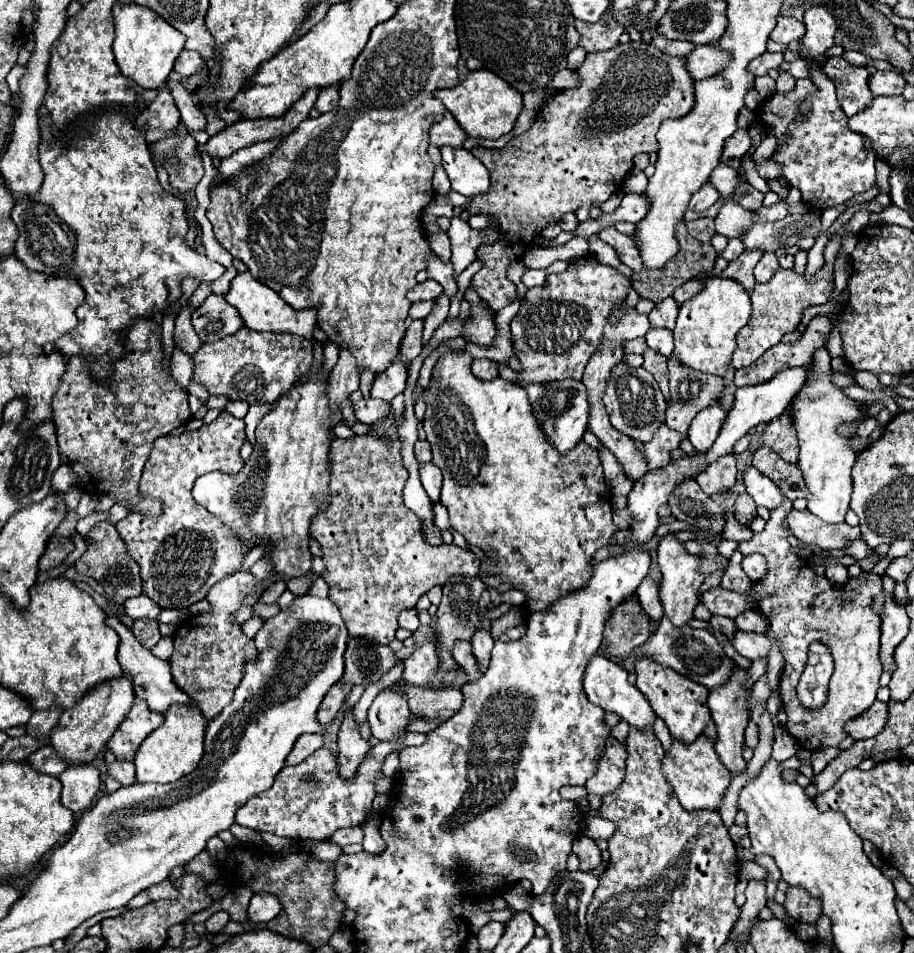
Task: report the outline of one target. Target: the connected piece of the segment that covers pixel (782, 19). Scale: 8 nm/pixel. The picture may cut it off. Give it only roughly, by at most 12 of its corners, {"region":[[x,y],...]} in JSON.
{"region":[[777,16],[771,40],[779,44],[799,42],[803,22]]}

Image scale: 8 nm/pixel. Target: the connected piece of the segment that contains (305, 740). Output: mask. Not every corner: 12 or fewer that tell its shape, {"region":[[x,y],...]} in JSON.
{"region":[[321,734],[299,736],[287,766],[303,762],[323,746]]}

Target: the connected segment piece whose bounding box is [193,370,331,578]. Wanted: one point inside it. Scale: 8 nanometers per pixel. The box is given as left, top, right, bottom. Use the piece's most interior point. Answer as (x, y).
(283, 485)

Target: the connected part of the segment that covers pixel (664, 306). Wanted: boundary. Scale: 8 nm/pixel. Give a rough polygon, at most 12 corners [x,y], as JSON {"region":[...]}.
{"region":[[671,296],[649,312],[651,328],[673,330],[679,306]]}

